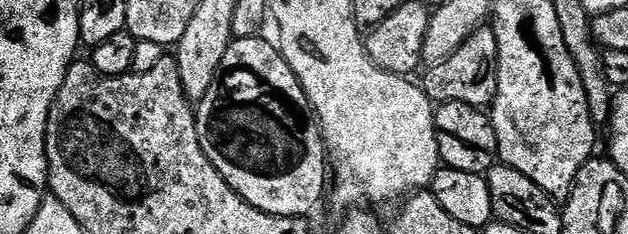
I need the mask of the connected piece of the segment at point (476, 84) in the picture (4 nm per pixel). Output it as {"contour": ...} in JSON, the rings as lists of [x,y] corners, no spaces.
{"contour":[[[493,24],[481,25],[457,51],[444,59],[444,63],[431,65],[425,72],[420,84],[430,101],[438,105],[468,103],[479,107],[489,106],[496,95],[498,78],[498,48]]]}

